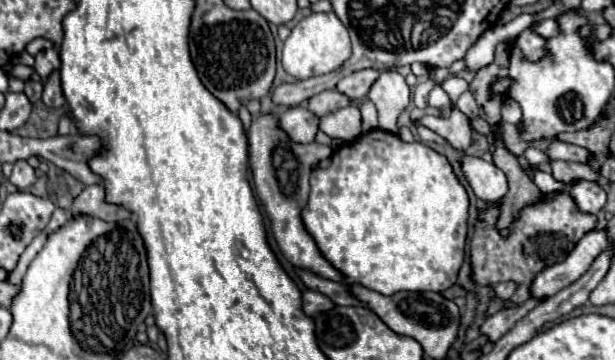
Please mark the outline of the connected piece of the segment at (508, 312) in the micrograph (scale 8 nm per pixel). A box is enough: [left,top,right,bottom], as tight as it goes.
[481,298,539,342]

